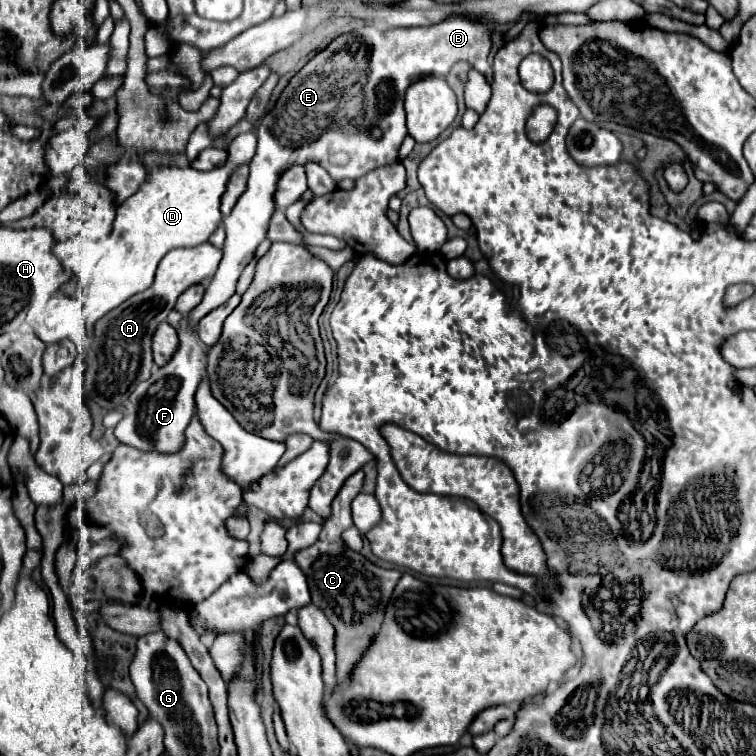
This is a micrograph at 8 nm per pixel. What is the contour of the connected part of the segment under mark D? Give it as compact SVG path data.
M252 131L240 133L232 143L230 143L232 151L230 151L230 159L224 163L224 167L218 167L214 171L206 171L200 173L192 167L176 167L176 165L156 165L152 169L148 169L146 179L142 183L142 187L138 189L136 195L128 197L116 211L116 219L114 219L114 227L112 233L108 237L108 255L104 257L98 275L94 277L94 281L88 287L78 287L74 297L86 305L88 309L88 329L92 331L92 323L96 319L100 319L100 315L108 313L112 307L118 307L124 299L148 289L154 281L154 273L158 263L162 261L162 257L176 247L196 247L202 245L204 241L208 241L208 237L216 231L216 227L222 221L220 215L220 197L226 189L226 181L228 175L232 171L232 167L240 165L240 163L248 163L252 159L252 155L256 153L256 135Z

